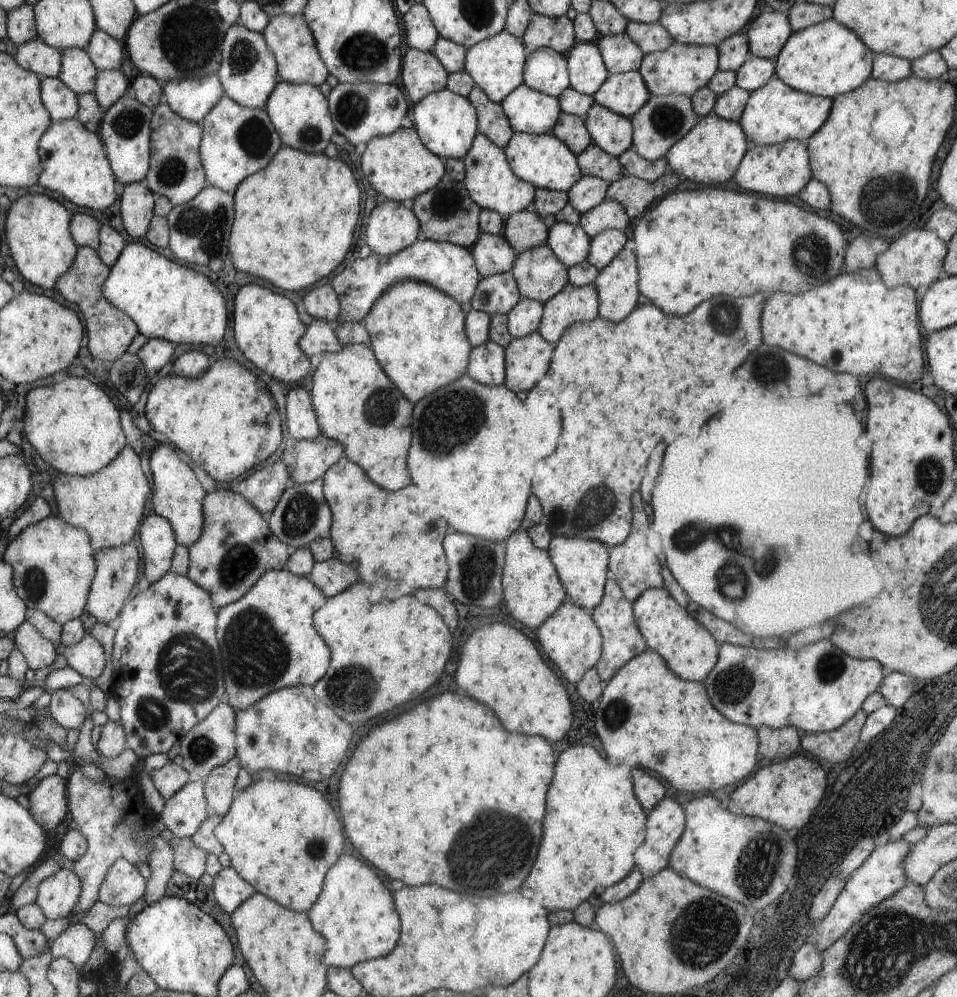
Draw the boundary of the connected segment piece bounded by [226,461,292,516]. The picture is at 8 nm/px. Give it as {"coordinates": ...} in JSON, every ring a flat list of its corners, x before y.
{"coordinates":[[277,461,273,464,265,465,259,471,253,472,252,476,244,477,244,480,239,480,238,484,230,482,230,486,226,486,226,488,232,488,233,491,247,497,264,516,268,516,269,512,272,512,278,504,285,488,290,484,292,484,292,480,286,465,282,461]]}

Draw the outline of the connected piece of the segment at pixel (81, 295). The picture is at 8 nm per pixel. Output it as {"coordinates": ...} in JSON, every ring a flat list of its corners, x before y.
{"coordinates":[[81,246,78,256,68,272,59,276,55,284,56,290,68,300,70,304,78,306,87,326,88,351,93,358,108,362,117,361,122,356,122,350,130,344,130,340,138,334,136,323,127,316,127,313,110,304,102,295,103,284,110,275,111,267,99,256,96,249]]}

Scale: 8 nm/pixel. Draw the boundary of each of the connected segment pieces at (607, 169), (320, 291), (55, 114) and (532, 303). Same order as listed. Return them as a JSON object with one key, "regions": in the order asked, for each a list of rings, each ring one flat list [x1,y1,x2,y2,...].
{"regions":[[[594,142,578,154,578,163,584,175,603,178,610,184,624,176,619,157,604,152,604,149]],[[318,286,304,296,304,308,314,319,334,323,340,316,338,295,331,286]],[[58,77,42,78,42,101,54,122,73,119,79,112,78,94]],[[521,297,506,316,509,333,513,338,522,338,538,330,543,318,543,304,534,299]]]}

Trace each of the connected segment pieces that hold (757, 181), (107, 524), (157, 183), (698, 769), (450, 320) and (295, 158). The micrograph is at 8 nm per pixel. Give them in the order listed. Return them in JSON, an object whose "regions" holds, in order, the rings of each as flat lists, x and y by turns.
{"regions":[[[798,140,776,143,770,146,751,145,750,150,743,156,734,179,736,184,746,192,760,193,776,199,787,199,799,194,814,178,810,174,808,150]],[[128,445,116,459,94,475,55,473,53,491,59,518,77,529,84,529,91,537,95,551,122,546,132,542,141,526,150,492,150,482,142,472,140,458]],[[162,102,155,106,156,124,151,124,151,154,150,154,150,170,147,172,146,178,141,180,143,185,147,185,149,189,156,195,168,197,173,206,187,203,195,198,200,191,206,187,207,179,205,168,201,160,199,148,203,138,203,128,200,123,192,122,181,117,171,105]],[[652,649,620,668,596,702,594,730,608,760,652,768,678,792,692,797,748,778,758,762,756,730,728,722,708,700,700,682,686,682]],[[406,279,402,283,396,283,379,302,376,302,373,310,362,319,361,322,370,335,368,346,373,350,379,363,382,365,386,376,394,382,412,404,447,384,454,383,462,375,467,374,467,366,471,358,473,346,466,340,464,334,464,312,459,302,448,296,431,284,414,279]],[[283,145,267,166,264,172,247,176,234,192,236,220,229,244,232,260,238,270,262,276,282,290,302,290,328,278,346,258,358,226,360,188,342,159,336,160,324,153,307,153]]]}

